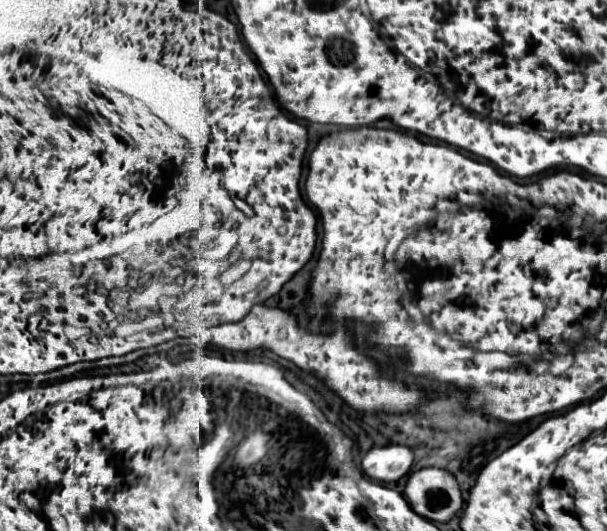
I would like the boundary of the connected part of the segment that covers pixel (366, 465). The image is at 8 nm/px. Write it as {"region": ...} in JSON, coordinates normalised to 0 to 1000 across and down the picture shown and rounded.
{"region":[[[666,838],[616,842],[593,861],[596,887],[633,910],[652,910],[682,883],[682,853]]]}

